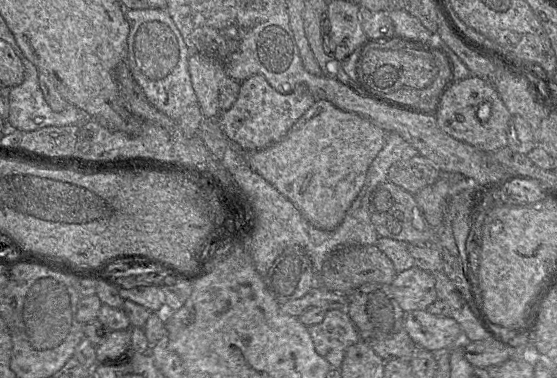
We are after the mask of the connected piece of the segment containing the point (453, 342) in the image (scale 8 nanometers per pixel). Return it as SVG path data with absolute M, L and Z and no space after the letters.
M414 310L411 312L406 312L403 319L403 328L406 330L409 337L412 339L412 341L417 347L424 348L425 350L430 351L432 353L436 353L438 351L443 350L450 350L451 354L451 350L454 349L456 346L466 345L470 343L466 342L461 327L453 318L436 316L434 314L428 313L426 310Z

